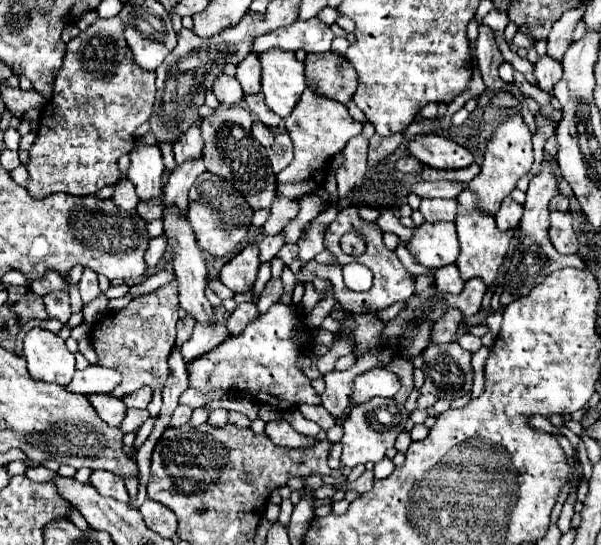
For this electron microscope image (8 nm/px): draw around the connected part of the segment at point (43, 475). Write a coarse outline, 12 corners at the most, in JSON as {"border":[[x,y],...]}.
{"border":[[27,468],[25,476],[35,482],[49,482],[53,472],[43,468]]}

